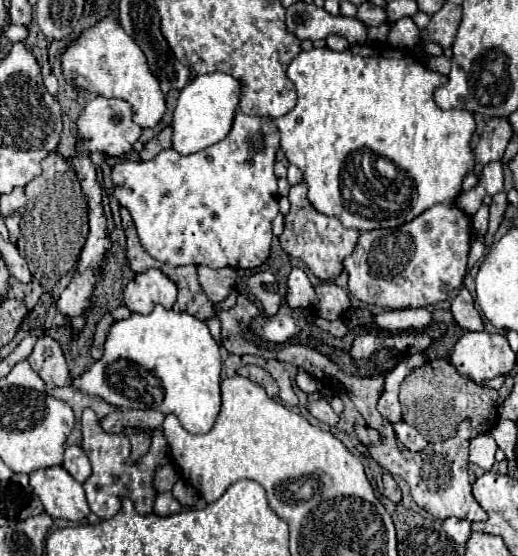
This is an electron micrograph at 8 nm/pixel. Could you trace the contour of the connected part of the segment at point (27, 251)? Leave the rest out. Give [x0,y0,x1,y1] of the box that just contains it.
[17,152,89,286]

